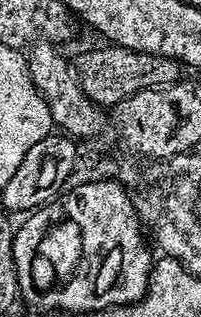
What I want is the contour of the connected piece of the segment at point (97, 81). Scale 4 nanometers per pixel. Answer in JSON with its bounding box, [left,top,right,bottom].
[73,44,181,108]

